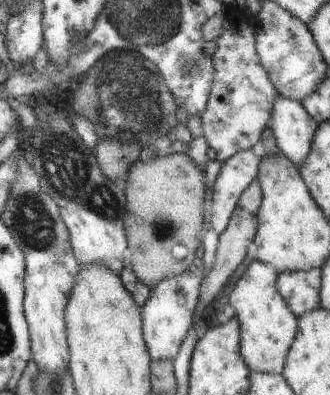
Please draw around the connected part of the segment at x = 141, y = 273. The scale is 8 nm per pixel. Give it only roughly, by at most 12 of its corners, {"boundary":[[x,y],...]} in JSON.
{"boundary":[[188,153],[137,161],[123,187],[130,266],[186,272],[207,228]]}

